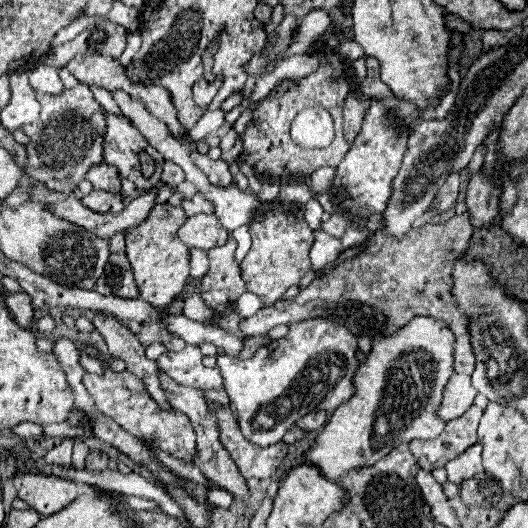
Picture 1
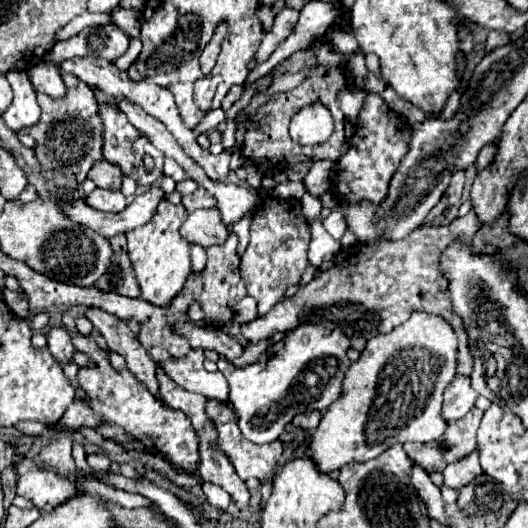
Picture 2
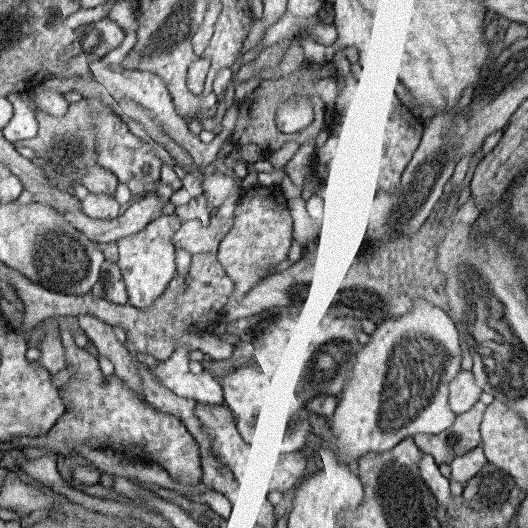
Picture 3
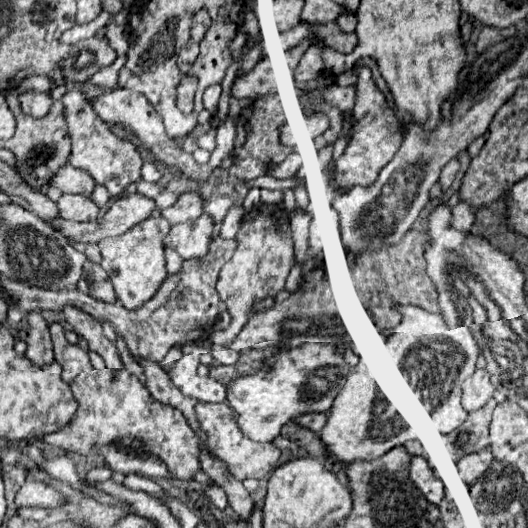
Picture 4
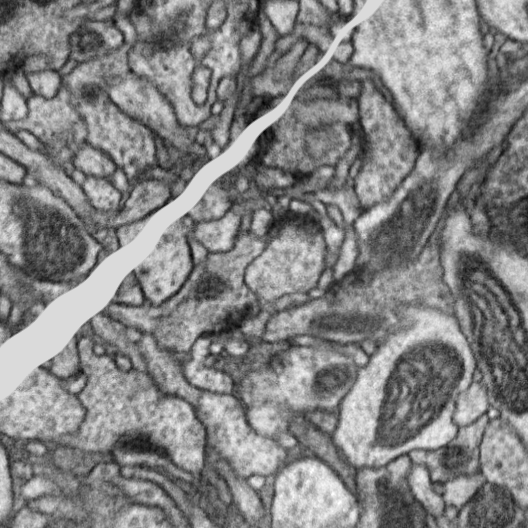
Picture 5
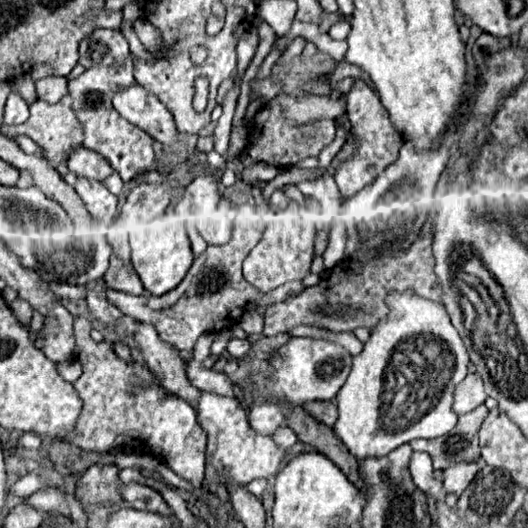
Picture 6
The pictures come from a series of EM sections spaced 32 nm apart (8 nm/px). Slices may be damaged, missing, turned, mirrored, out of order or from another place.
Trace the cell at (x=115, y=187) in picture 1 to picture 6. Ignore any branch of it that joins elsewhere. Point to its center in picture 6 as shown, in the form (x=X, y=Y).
(x=93, y=165)

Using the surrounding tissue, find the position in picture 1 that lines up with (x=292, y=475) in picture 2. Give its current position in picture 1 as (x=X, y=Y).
(x=298, y=477)

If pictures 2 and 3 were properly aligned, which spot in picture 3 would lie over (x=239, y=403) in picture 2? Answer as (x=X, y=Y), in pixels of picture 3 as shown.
(x=234, y=406)

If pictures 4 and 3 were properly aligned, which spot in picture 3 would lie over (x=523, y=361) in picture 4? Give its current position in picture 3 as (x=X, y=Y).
(x=509, y=363)

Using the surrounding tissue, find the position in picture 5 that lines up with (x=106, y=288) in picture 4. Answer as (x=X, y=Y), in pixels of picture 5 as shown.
(x=135, y=292)

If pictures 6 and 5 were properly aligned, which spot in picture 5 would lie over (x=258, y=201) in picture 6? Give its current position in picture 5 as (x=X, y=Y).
(x=275, y=207)

